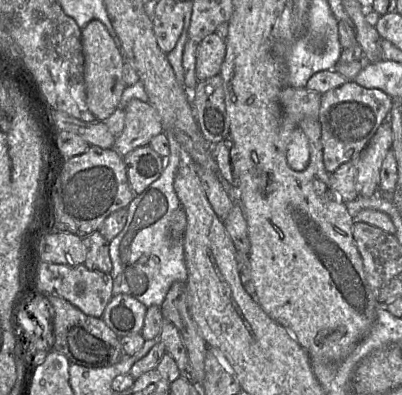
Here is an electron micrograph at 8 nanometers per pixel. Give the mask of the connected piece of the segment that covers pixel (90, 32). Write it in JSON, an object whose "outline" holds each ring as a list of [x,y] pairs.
{"outline":[[[91,20],[81,30],[82,49],[84,56],[84,82],[86,104],[89,111],[98,121],[105,121],[119,106],[126,86],[123,80],[124,56],[121,54],[99,20]]]}

